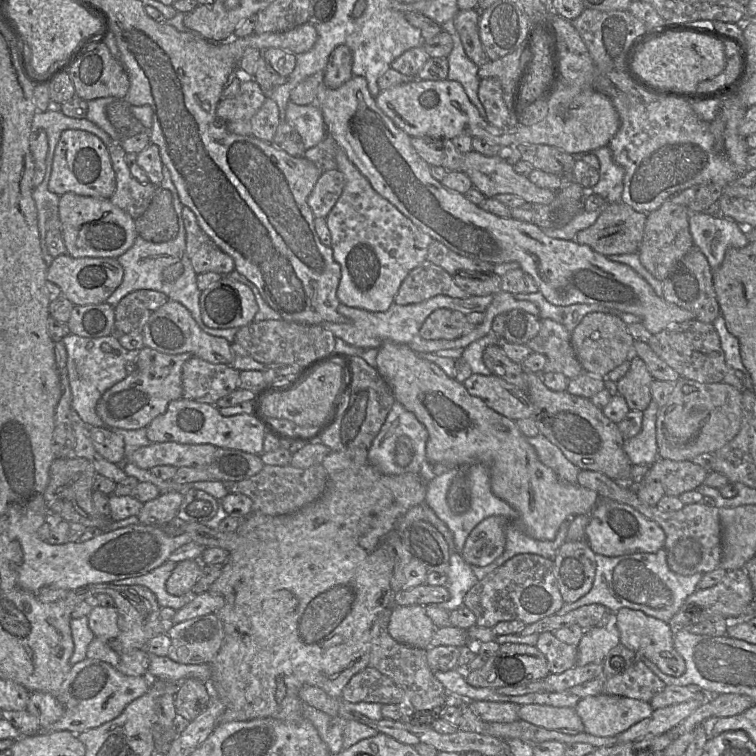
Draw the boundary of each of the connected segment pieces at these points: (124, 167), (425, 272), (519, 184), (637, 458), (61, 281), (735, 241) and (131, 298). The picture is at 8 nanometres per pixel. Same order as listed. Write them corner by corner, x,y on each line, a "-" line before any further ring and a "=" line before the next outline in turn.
113,142
107,147
116,177
116,189
109,200
136,219
149,207
159,186
150,182
142,184
131,174
129,165
125,161
126,151
121,143
=
425,260
409,272
394,297
399,305
414,304
436,295
466,299
470,295
462,290
451,276
440,266
=
476,151
462,154
461,171
486,198
514,194
526,202
549,204
556,196
557,191
536,186
498,156
487,157
=
655,401
643,411
640,432
624,439
623,448
633,465
652,465
658,458
656,421
660,407
=
63,254
55,257
47,267
47,281
56,284
64,297
74,305
100,304
117,289
123,280
124,270
117,258
72,257
=
691,213
688,221
694,247
706,256
713,270
720,266
728,249
743,248
750,242
743,226
720,215
=
141,289
128,293
114,307
115,328
120,333
142,333
150,315
169,298
156,290

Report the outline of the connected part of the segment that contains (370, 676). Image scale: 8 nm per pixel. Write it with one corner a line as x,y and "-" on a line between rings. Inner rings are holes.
368,666
355,674
342,691
341,698
351,703
398,704
407,707
407,696
391,678

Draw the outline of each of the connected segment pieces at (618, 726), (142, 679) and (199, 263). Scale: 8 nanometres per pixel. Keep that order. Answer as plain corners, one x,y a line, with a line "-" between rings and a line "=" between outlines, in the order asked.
604,693
581,698
574,709
583,722
584,732
599,737
617,736
654,711
649,702
=
86,658
72,665
55,697
63,705
63,716
40,733
70,731
80,735
97,728
118,717
128,704
144,695
150,683
148,676
126,676
106,662
=
186,206
182,209
186,231
186,254
197,274
216,272
228,276
235,270
232,257
223,252
199,226
195,214

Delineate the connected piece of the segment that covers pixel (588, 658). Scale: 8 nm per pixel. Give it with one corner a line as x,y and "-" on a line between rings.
613,616
613,622
609,622
605,626
596,626
589,630
585,630
585,633
583,634
581,641
577,646
578,656
577,656
576,666
585,666
591,663
602,663
602,661
607,656
607,654
611,651
611,649
613,649
619,643
620,643
620,634
618,628
614,624
614,616

